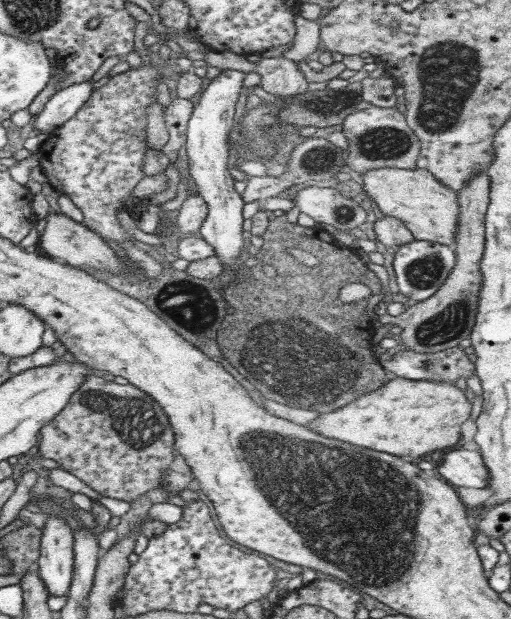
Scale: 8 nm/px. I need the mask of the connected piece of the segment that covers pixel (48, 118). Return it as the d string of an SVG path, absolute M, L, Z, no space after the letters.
M91 79L57 90L45 103L45 109L32 117L34 128L38 133L51 133L71 119L95 90L95 81Z

